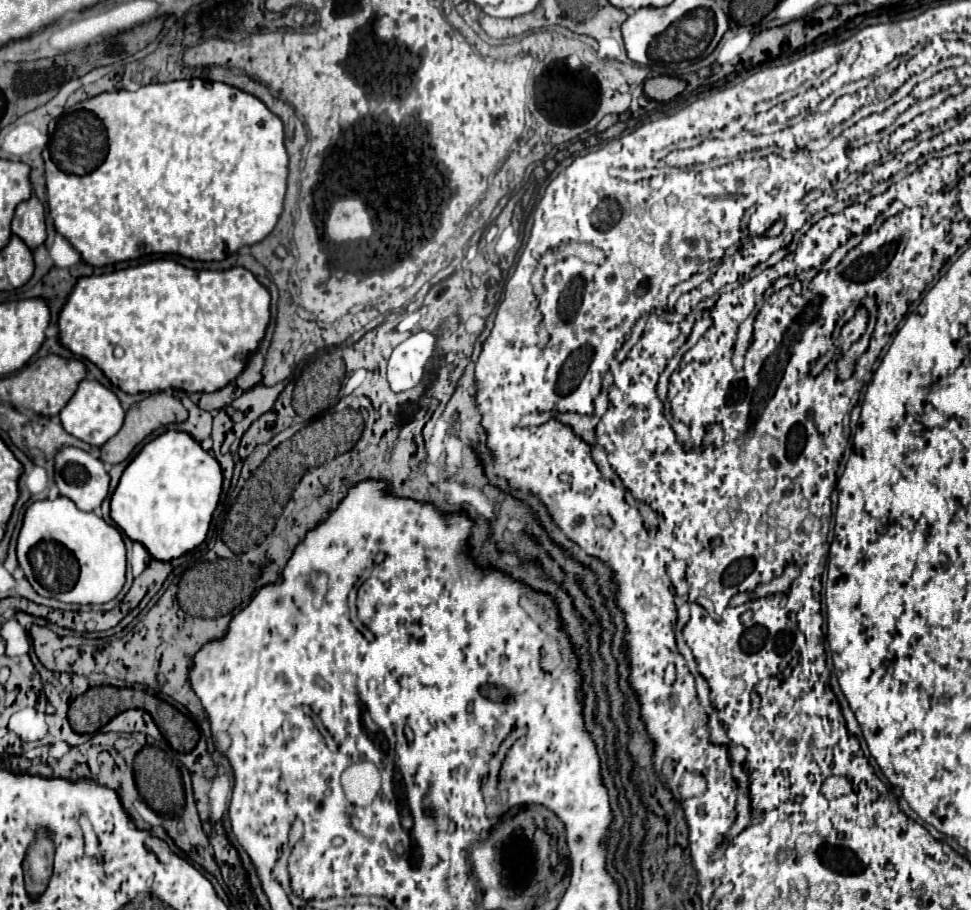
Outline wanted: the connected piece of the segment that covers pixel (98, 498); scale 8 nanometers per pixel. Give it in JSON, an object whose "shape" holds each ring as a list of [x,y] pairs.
{"shape":[[[64,446],[54,456],[54,482],[60,490],[60,496],[70,498],[80,510],[92,512],[108,496],[110,476],[104,470],[104,464],[98,458],[90,456],[86,450],[80,450],[76,446]]]}

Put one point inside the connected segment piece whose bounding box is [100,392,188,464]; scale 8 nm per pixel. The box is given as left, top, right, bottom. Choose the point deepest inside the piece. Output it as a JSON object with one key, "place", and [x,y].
{"place":[160,409]}

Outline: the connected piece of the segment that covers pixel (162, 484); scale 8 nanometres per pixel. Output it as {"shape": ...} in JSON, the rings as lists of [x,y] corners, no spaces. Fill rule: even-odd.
{"shape":[[[168,430],[144,444],[122,472],[110,498],[110,518],[134,542],[144,544],[150,556],[170,562],[204,542],[222,492],[222,468],[188,434]]]}

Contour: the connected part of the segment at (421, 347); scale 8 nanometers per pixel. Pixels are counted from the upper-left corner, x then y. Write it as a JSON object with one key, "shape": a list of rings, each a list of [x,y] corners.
{"shape":[[[428,332],[412,334],[398,344],[388,360],[390,388],[414,388],[426,374],[426,366],[436,350],[436,338]]]}

